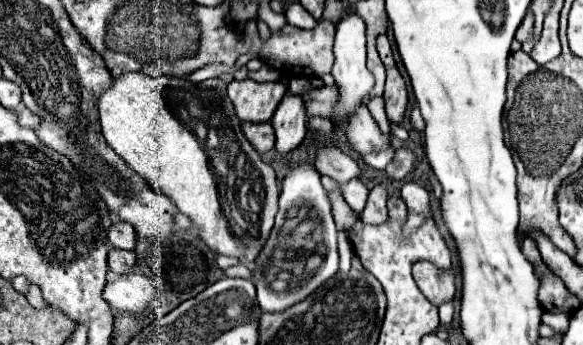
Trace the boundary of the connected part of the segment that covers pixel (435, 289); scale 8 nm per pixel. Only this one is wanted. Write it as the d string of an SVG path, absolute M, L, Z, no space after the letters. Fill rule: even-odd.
M416 262L412 266L412 276L420 288L420 292L434 304L440 306L444 302L452 302L456 286L454 286L454 274L448 272L442 280L438 276L438 270L430 262Z

